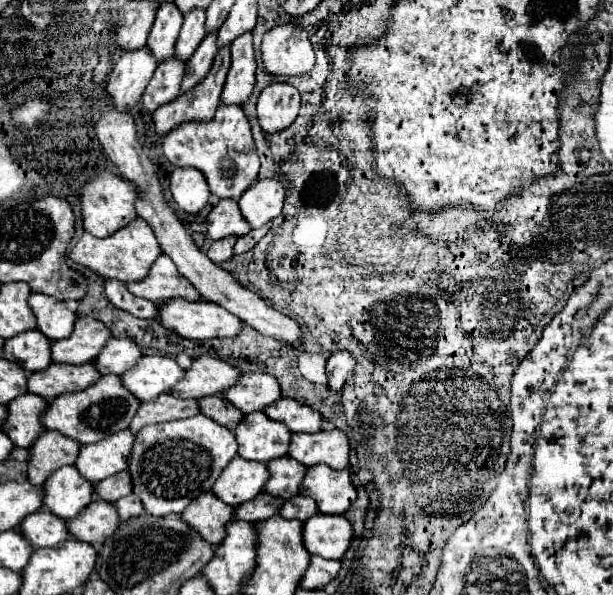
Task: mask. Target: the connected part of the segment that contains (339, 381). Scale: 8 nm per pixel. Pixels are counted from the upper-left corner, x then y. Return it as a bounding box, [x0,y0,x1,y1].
[326,350,356,390]

